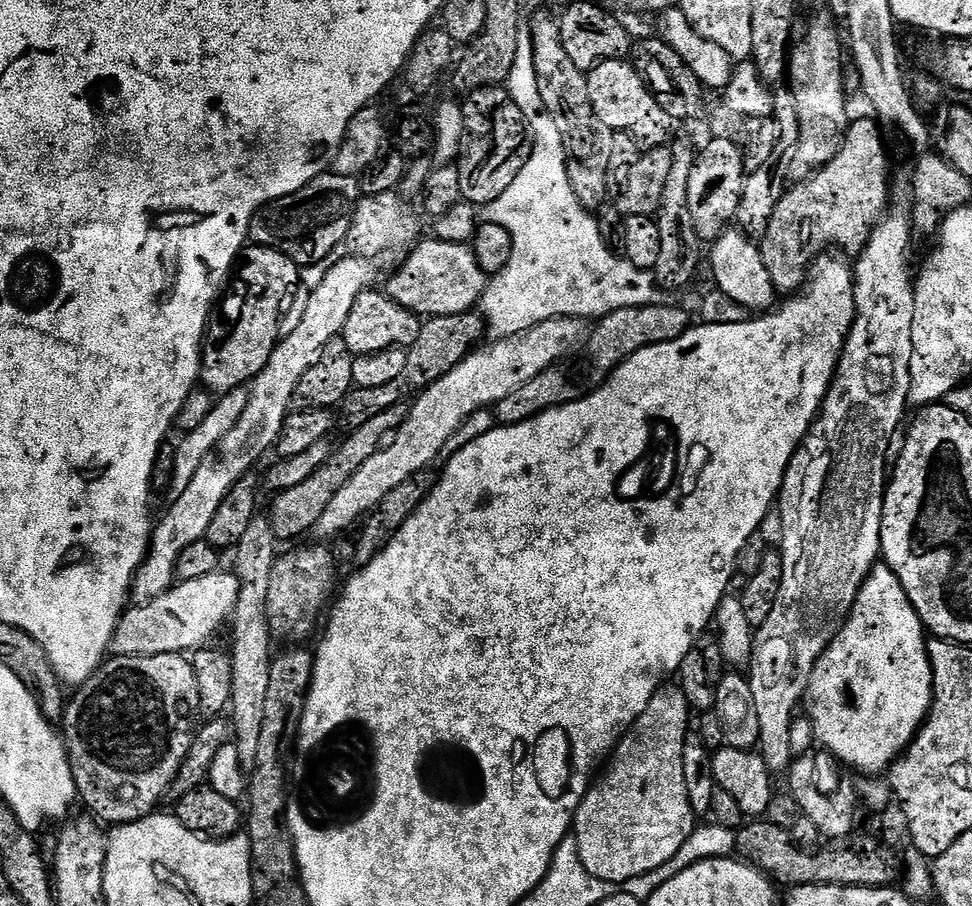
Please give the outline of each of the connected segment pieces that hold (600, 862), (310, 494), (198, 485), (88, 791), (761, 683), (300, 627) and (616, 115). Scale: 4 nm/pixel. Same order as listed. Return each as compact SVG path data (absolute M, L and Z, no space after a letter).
M662 686L650 698L650 706L632 723L620 738L603 769L604 777L588 789L572 818L571 835L580 852L580 861L594 878L613 886L622 886L630 878L644 876L662 867L682 850L682 842L698 826L698 817L692 811L686 794L686 777L682 774L682 746L690 732L690 705L684 691L678 686Z
M396 404L390 410L382 410L382 414L370 418L366 426L351 429L347 433L348 437L333 447L330 458L326 458L326 462L322 462L322 466L318 466L318 470L314 470L314 474L310 474L310 478L302 482L302 486L290 486L290 490L275 493L273 500L276 501L272 504L272 512L267 513L267 518L272 523L277 541L296 540L307 532L311 533L318 518L322 518L322 513L326 511L326 506L330 506L334 494L338 494L338 490L342 490L342 486L346 486L346 482L350 482L350 478L354 478L354 474L362 470L363 464L379 452L381 437L389 430L400 428L407 416L408 408L404 404Z
M349 254L342 262L338 262L338 266L334 266L334 270L330 270L330 274L326 274L326 278L322 278L322 286L308 292L307 307L302 322L299 323L299 327L291 331L288 337L277 343L274 354L270 354L270 362L266 362L264 369L257 374L255 380L251 381L246 408L242 410L242 416L238 418L238 422L222 438L214 454L204 460L202 466L198 466L198 474L194 474L190 486L186 486L186 494L175 497L171 501L173 504L169 506L168 513L161 520L159 517L155 521L152 540L148 543L148 553L142 566L136 571L135 578L132 579L130 596L133 601L147 602L154 598L162 598L162 594L172 589L177 583L176 567L182 550L186 550L186 546L194 546L194 542L207 537L210 518L214 518L214 510L218 510L222 498L226 498L226 494L243 476L253 471L252 467L263 458L267 448L268 451L275 449L276 439L282 430L282 422L289 414L292 395L296 393L302 374L306 374L306 370L310 370L310 366L314 366L314 362L322 358L322 350L326 350L326 346L343 333L346 318L350 316L350 309L354 306L354 298L358 298L358 294L373 287L372 268L374 268L373 261L361 260L359 256Z
M167 652L166 654L154 654L153 656L112 656L105 659L104 663L97 668L96 673L71 693L70 699L65 703L64 715L62 717L62 735L64 737L64 748L68 752L68 760L72 763L72 777L76 783L76 794L79 803L89 808L91 815L97 821L108 826L119 826L122 824L133 824L142 818L153 815L160 804L163 796L169 795L172 782L186 754L192 745L194 735L194 724L192 728L192 715L197 715L200 699L198 698L198 682L194 678L192 661L187 655L179 652Z
M898 208L894 212L889 211L885 215L884 219L876 225L876 228L870 234L868 245L864 247L863 252L859 253L857 260L860 261L854 264L852 293L856 303L856 317L852 322L851 330L848 331L848 341L844 343L844 349L840 355L836 373L832 375L832 385L829 386L824 404L820 408L820 415L816 417L815 422L812 423L812 429L807 432L800 447L793 454L792 461L788 463L788 469L778 493L778 511L782 518L782 538L778 545L778 551L782 558L782 586L778 590L778 602L774 602L774 610L770 613L770 618L766 618L766 622L762 622L762 626L755 629L752 663L746 672L750 694L754 694L754 710L758 714L758 726L760 727L758 751L760 757L766 762L766 766L774 774L787 773L788 767L793 762L794 757L790 750L790 726L797 715L798 709L801 707L804 691L808 689L810 674L814 670L818 658L822 658L826 646L830 646L830 642L836 637L845 620L848 619L850 610L860 593L860 587L864 585L864 579L876 567L880 556L880 531L882 530L882 510L884 509L884 490L886 487L884 459L888 456L888 447L892 444L892 435L895 434L896 427L899 426L900 419L904 416L904 408L907 409L909 407L910 358L914 350L912 331L914 330L914 294L916 289L914 287L914 268L908 265L908 251L912 248L914 220L910 215L909 209L905 208Z
M312 544L309 548L288 552L285 556L283 553L274 566L268 590L268 618L273 633L279 639L281 636L284 640L292 640L288 642L304 642L315 630L316 623L317 628L321 623L322 613L333 599L332 587L335 584L336 560L330 549L323 548L320 544Z
M628 60L602 62L598 67L587 73L587 77L588 89L590 90L590 106L594 106L594 114L598 118L602 118L602 122L606 122L606 126L611 128L613 133L621 134L620 132L625 132L626 135L633 136L641 144L641 149L644 150L659 148L669 143L667 140L672 136L674 121L670 118L670 114L666 114L666 110L662 110L662 106L658 106L654 94L650 94L650 90L642 82L639 74L632 69Z

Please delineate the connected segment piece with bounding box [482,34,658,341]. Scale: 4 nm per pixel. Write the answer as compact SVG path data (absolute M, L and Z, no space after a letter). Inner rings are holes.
M521 35L518 56L514 58L506 87L524 115L530 133L530 151L518 178L506 186L502 198L482 208L483 219L489 224L506 226L512 239L510 262L487 281L482 297L487 335L497 341L560 316L599 318L614 310L645 308L647 304L657 303L655 275L635 268L609 248L600 233L599 219L580 205L570 186L562 134L558 134L558 126L546 106L542 106L542 94L538 94L531 35ZM528 284L541 284L544 288L560 288L565 284L573 292L532 292Z

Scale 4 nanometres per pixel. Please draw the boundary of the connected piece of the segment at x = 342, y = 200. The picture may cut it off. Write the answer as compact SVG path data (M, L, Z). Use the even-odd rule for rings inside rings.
M329 170L302 186L302 190L286 194L286 198L271 200L259 208L248 228L248 240L261 248L278 250L293 260L299 269L308 268L314 262L322 262L322 258L326 258L334 246L347 241L354 210L361 199L357 177L338 176Z

